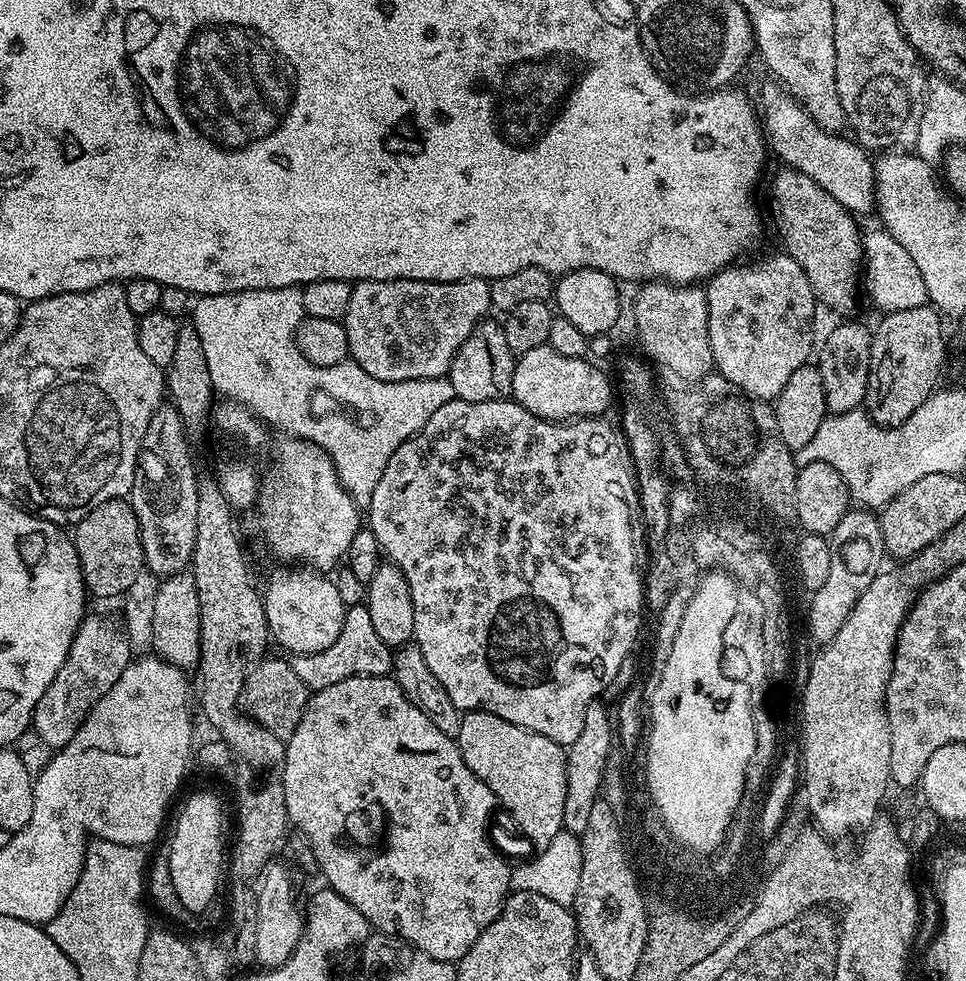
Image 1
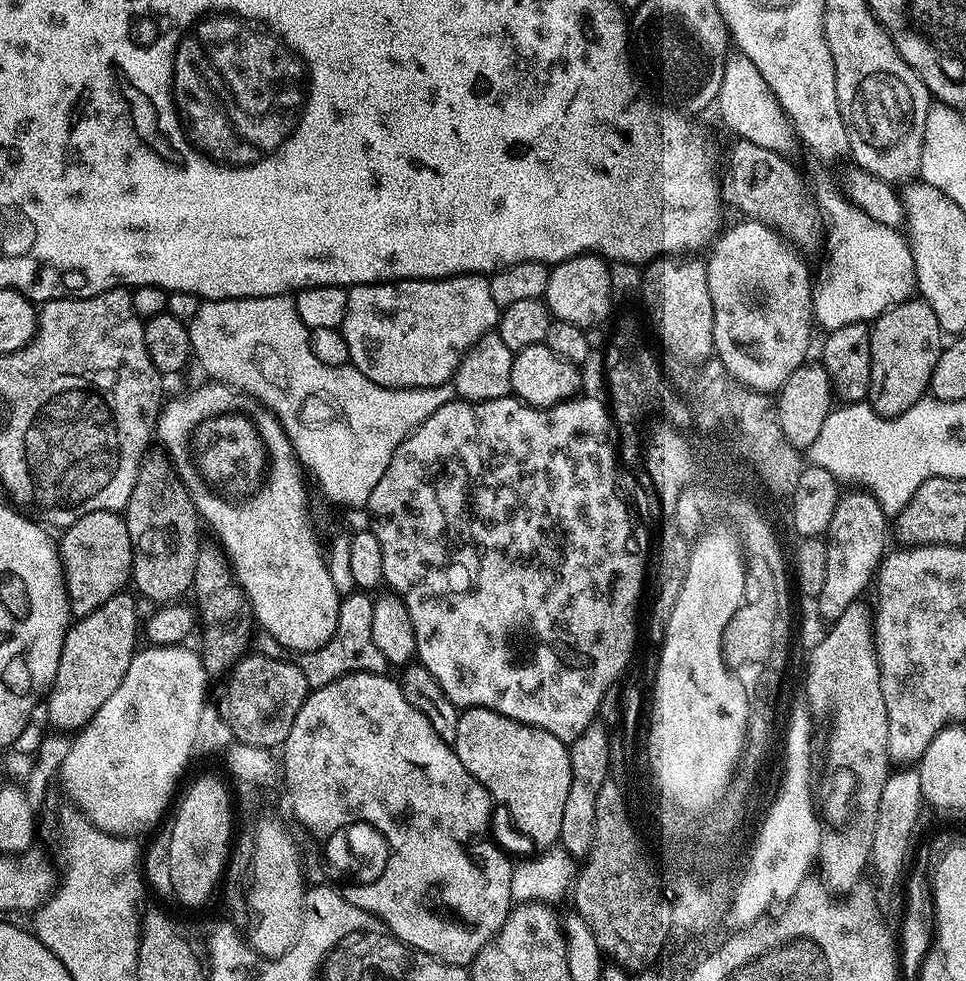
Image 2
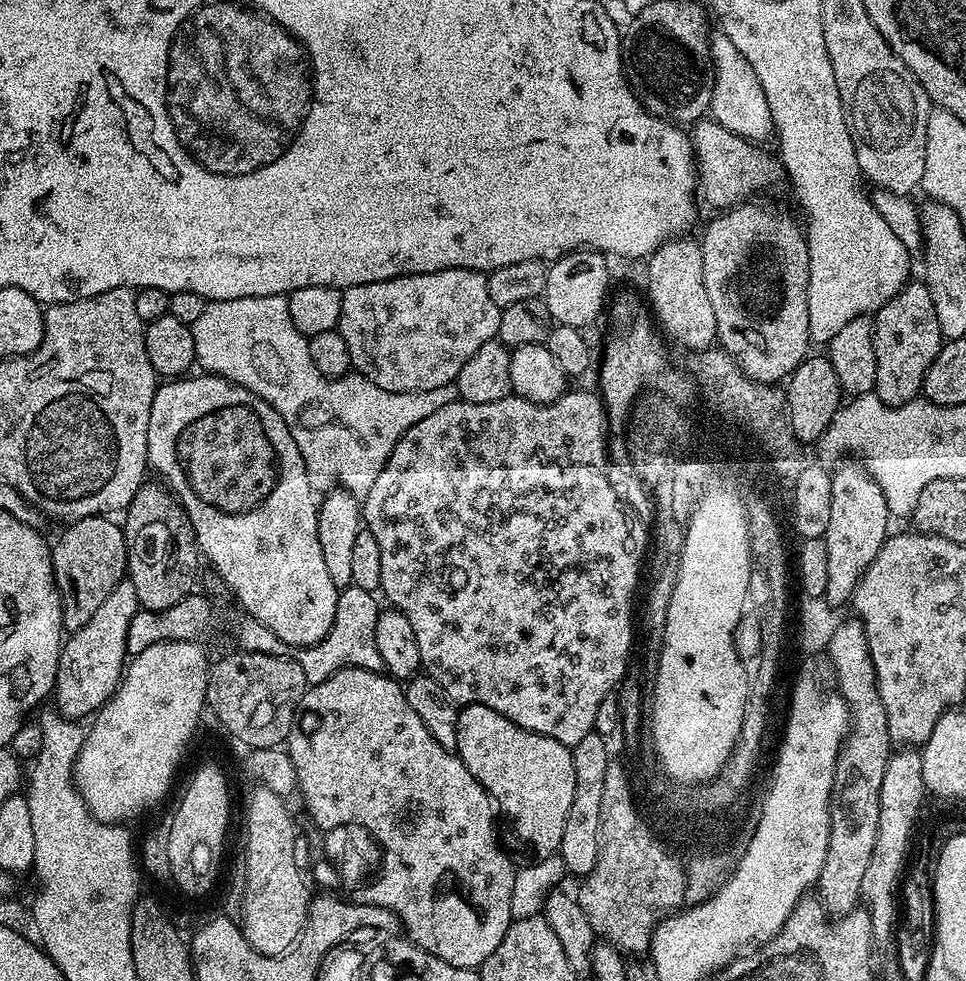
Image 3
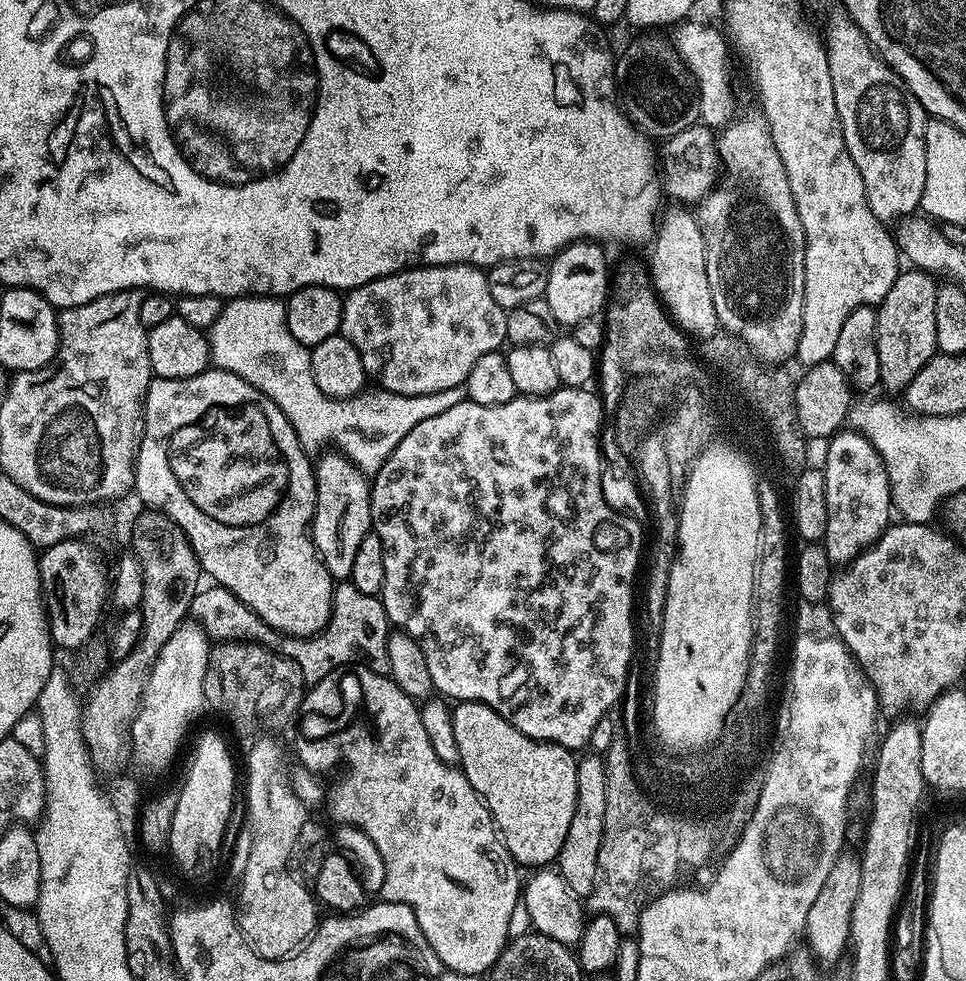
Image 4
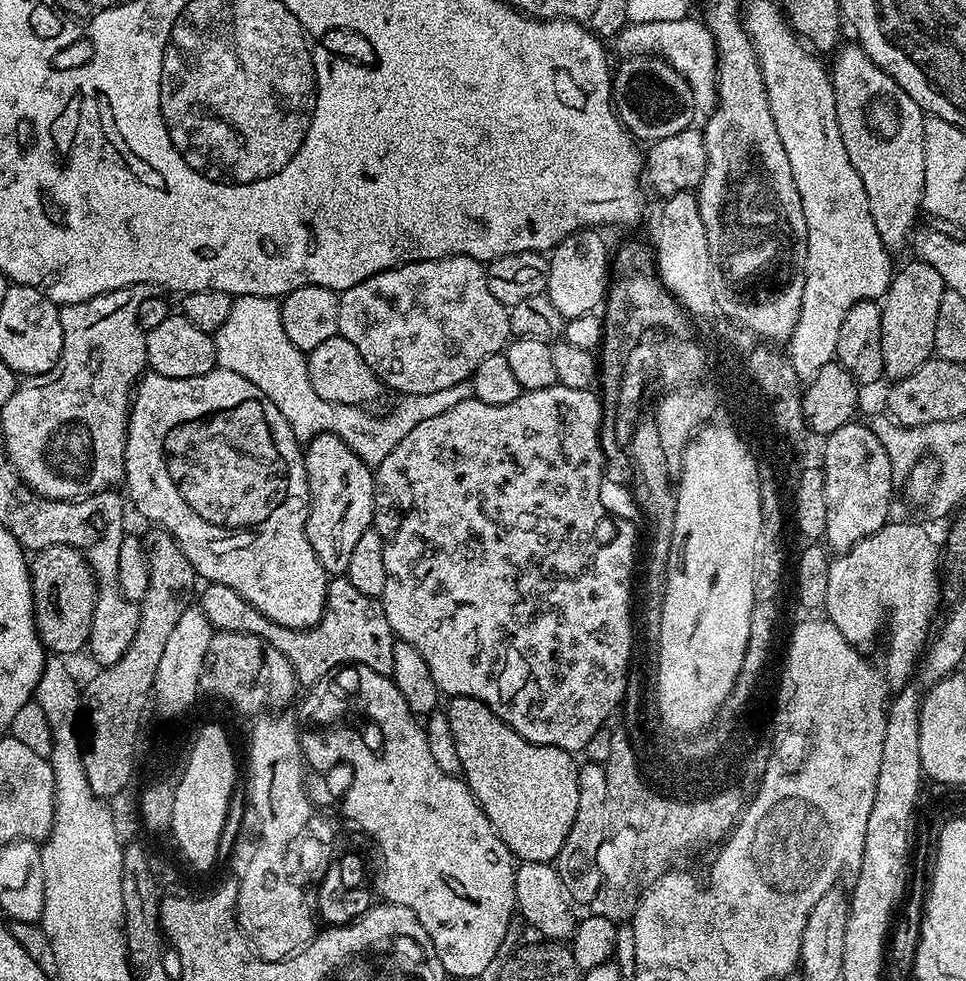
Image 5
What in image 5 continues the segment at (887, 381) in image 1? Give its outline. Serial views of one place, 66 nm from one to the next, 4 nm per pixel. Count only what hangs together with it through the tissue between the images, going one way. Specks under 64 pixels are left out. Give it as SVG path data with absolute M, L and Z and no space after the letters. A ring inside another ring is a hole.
M915 258L904 269L893 275L888 290L882 297L880 313L882 314L882 362L884 376L889 381L905 380L918 366L933 359L934 326L938 322L938 302L942 302L942 294L946 285L942 274L934 270L924 260Z

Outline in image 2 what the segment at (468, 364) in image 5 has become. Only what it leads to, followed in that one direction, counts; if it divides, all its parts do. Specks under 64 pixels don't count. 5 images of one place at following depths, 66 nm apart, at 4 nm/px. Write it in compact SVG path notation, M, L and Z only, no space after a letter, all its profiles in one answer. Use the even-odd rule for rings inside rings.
M465 274L462 276L444 276L440 280L389 280L378 284L354 284L348 288L346 318L342 325L342 335L348 347L348 358L352 367L357 368L370 382L387 388L433 388L439 384L449 383L456 375L460 360L471 350L474 342L499 325L501 309L490 295L490 279L484 274Z

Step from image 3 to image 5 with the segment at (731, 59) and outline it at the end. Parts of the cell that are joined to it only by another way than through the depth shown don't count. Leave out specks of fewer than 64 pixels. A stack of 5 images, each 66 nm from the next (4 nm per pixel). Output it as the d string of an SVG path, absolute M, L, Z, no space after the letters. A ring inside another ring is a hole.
M685 18L674 22L642 22L629 23L628 27L620 31L615 37L614 44L624 58L645 55L653 48L653 53L659 54L672 65L672 69L679 72L687 91L694 98L697 109L701 113L711 114L718 108L718 81L716 78L716 61L718 53L716 43L707 23L703 19L692 20Z

